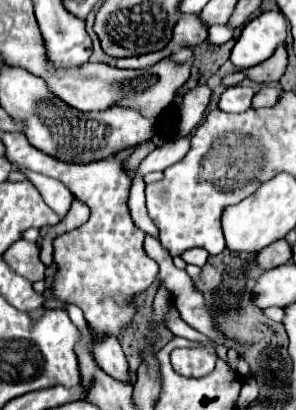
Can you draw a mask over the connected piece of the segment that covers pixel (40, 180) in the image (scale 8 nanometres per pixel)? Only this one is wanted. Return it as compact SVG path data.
M18 166L16 170L22 172L22 174L26 174L26 178L42 192L44 202L46 202L52 210L56 210L56 212L60 214L60 218L66 216L66 212L68 212L68 208L70 208L70 204L72 204L72 194L70 194L70 190L68 190L62 182L58 182L58 180L54 180L54 178L50 178L50 176L32 172L32 170L28 170L28 168L20 168L20 166Z

